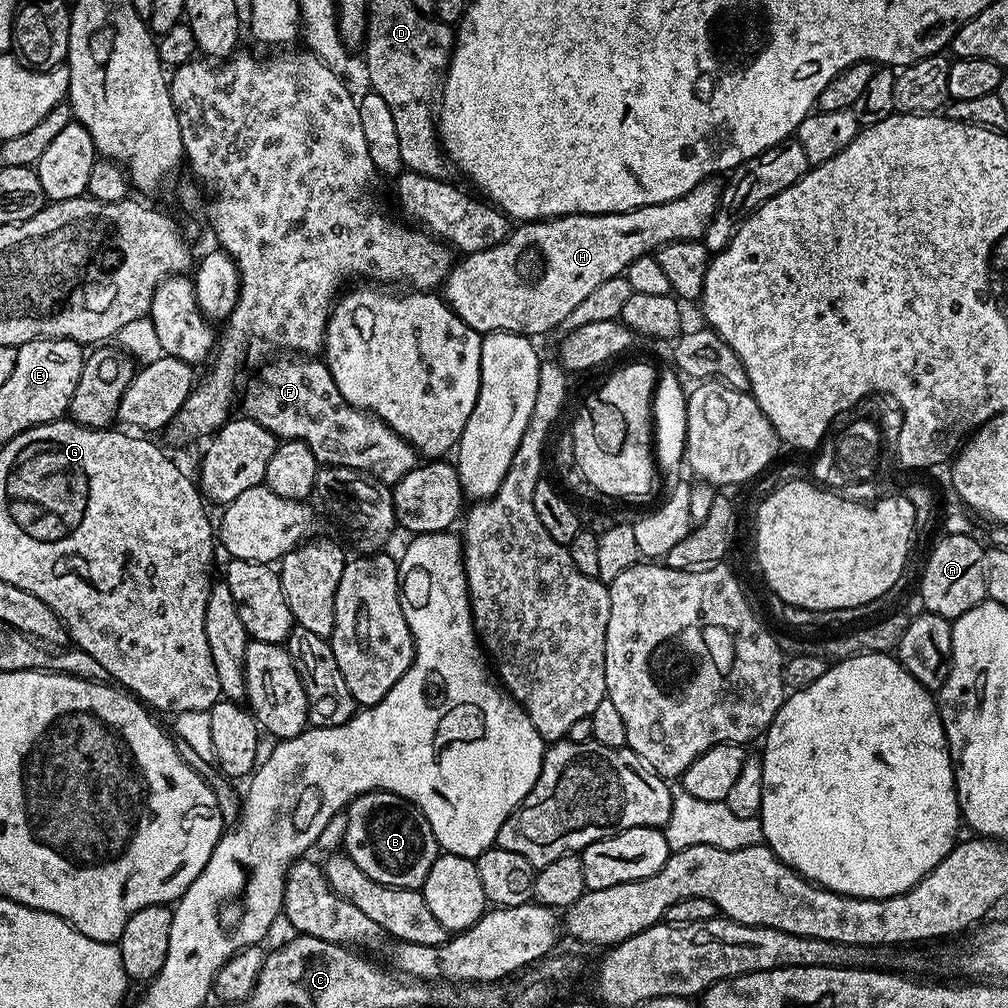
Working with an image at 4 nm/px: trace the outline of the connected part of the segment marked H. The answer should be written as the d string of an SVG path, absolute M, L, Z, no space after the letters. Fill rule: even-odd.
M709 178L703 180L698 186L694 186L694 190L690 190L682 198L674 198L670 202L662 202L661 204L642 206L629 212L607 212L604 216L599 216L598 214L553 216L550 220L530 220L521 223L519 226L513 227L512 235L507 236L502 242L498 242L498 246L494 246L490 250L467 253L462 259L453 263L452 270L448 274L448 279L442 285L443 299L448 301L448 305L458 314L458 318L462 318L462 322L466 322L466 326L470 326L475 332L481 334L490 332L513 332L519 336L537 338L536 336L550 331L551 328L559 329L563 325L564 319L570 314L570 310L574 310L574 306L578 306L578 302L584 301L591 292L598 290L598 286L602 286L602 282L606 282L615 276L625 275L630 266L630 262L655 253L656 249L661 248L663 244L668 244L671 240L703 241L705 230L710 226L710 222L715 218L716 213L721 211L722 201L724 199L724 185L725 181L723 179Z

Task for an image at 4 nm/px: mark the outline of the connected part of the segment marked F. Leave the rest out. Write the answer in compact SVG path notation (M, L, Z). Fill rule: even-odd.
M292 354L289 360L280 360L273 368L268 368L257 380L248 384L248 389L243 389L242 404L244 400L243 415L249 420L256 420L263 428L270 430L281 441L301 440L310 446L317 465L346 466L359 472L365 472L381 480L386 485L394 485L402 482L410 470L414 470L418 463L416 447L406 438L402 438L386 422L382 422L373 416L371 412L363 412L361 408L355 408L348 404L346 398L342 398L342 390L334 383L327 363L320 358L309 358L304 354Z

